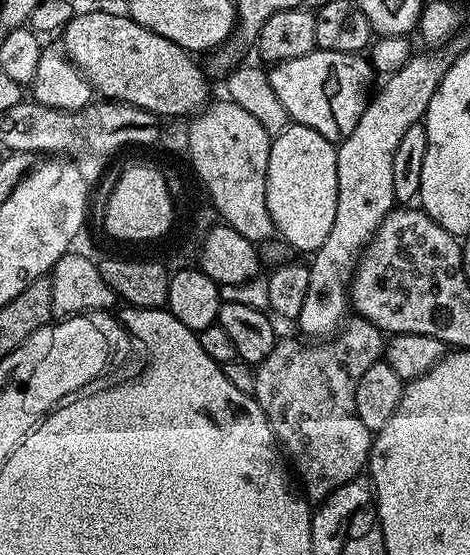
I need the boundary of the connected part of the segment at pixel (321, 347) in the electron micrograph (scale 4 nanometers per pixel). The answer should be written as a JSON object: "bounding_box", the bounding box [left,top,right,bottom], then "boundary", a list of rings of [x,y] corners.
{"bounding_box":[253,316,385,504],"boundary":[[[351,316],[330,340],[318,344],[303,342],[283,337],[276,341],[273,352],[254,367],[253,397],[261,412],[265,412],[271,431],[275,433],[275,440],[285,451],[293,470],[295,465],[294,473],[297,478],[299,473],[303,481],[302,493],[312,503],[318,504],[324,502],[337,488],[341,488],[341,484],[349,484],[354,478],[360,477],[368,465],[373,431],[365,428],[357,416],[357,384],[361,376],[365,376],[365,371],[373,368],[373,364],[384,357],[385,334],[369,320]]]}

